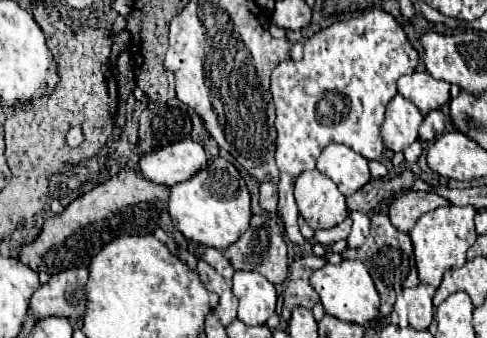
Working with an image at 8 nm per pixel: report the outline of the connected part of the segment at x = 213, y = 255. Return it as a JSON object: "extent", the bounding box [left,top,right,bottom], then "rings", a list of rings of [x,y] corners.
{"extent":[202,247,234,281],"rings":[[[208,247],[208,249],[204,251],[202,259],[204,259],[212,269],[216,269],[216,271],[226,279],[226,281],[230,281],[230,279],[232,279],[234,269],[232,269],[230,261],[222,255],[222,251],[220,251],[220,249],[212,249],[212,247]]]}

